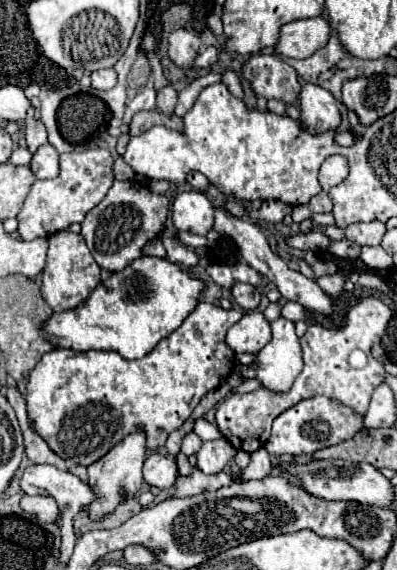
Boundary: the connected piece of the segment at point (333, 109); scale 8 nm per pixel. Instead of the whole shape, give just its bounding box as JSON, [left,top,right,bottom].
[299,82,341,132]

